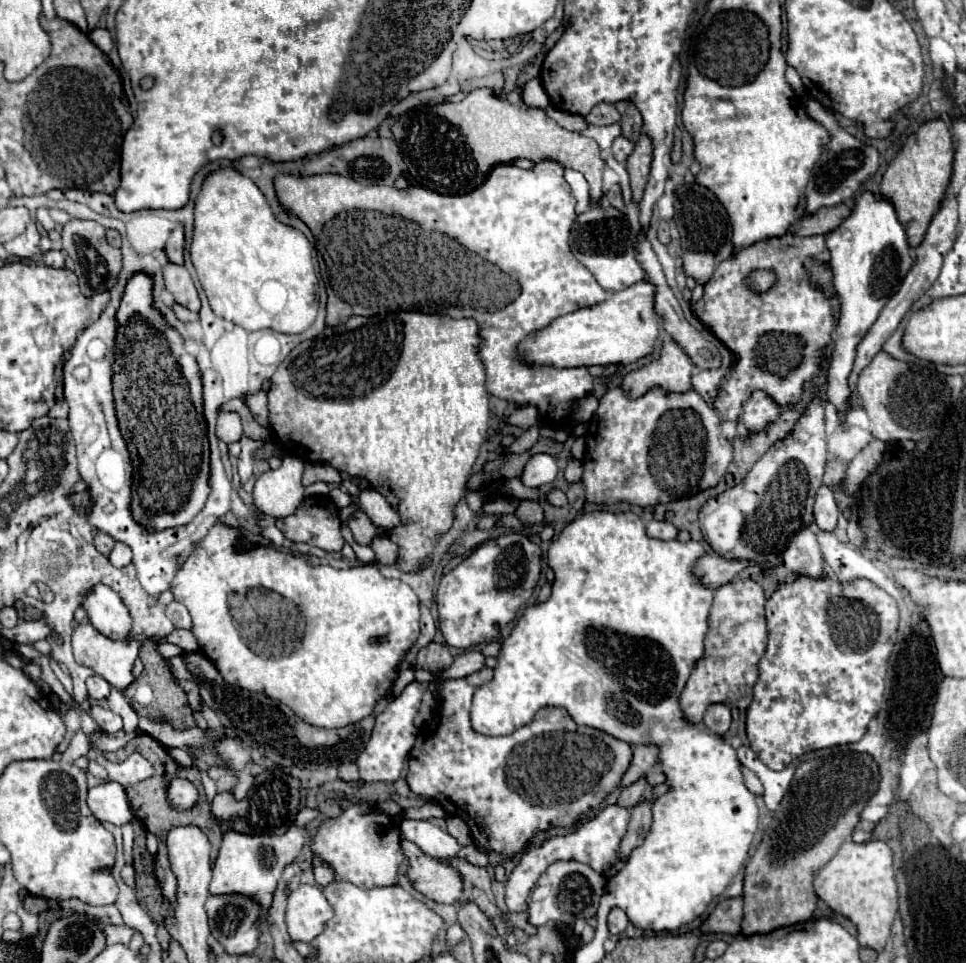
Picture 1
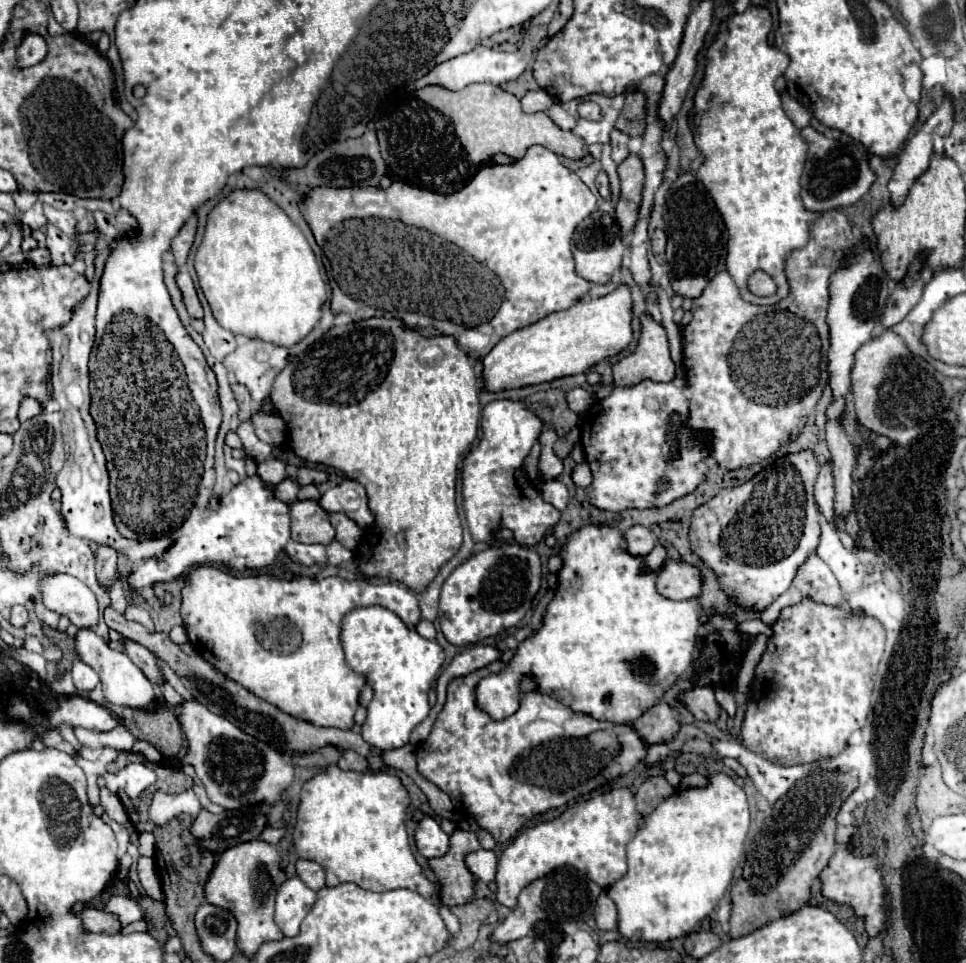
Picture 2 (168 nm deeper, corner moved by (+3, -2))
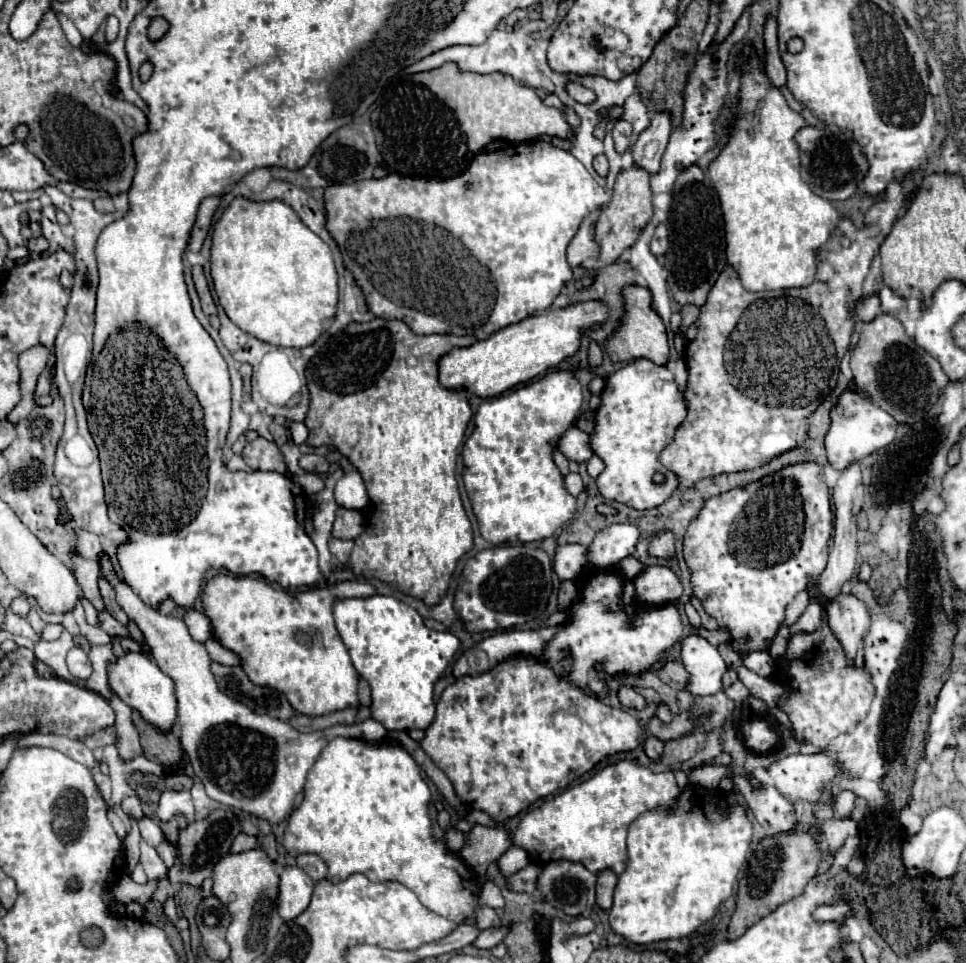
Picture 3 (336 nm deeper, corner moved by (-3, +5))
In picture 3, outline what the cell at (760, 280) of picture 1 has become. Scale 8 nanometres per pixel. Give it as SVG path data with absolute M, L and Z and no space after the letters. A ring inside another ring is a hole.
M756 50L750 52L748 60L738 64L740 70L740 92L736 106L736 122L730 128L728 144L722 148L716 160L712 160L708 174L718 192L724 228L726 228L726 256L728 264L738 272L742 286L750 292L758 290L784 290L784 288L804 288L812 284L816 274L814 254L826 244L838 222L836 208L814 196L808 184L800 176L800 152L794 144L796 132L806 124L806 120L794 112L782 92L768 82L764 72L764 62Z

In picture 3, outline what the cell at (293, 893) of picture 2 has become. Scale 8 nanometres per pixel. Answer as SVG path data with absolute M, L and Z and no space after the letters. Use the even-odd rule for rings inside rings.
M288 866L280 874L280 894L278 894L278 914L282 920L294 920L294 916L300 916L308 904L310 896L314 892L314 880L306 876L298 866Z

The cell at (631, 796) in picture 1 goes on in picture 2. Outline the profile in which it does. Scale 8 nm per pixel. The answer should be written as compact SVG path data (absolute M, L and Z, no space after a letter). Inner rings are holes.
M654 743L654 745L648 749L646 763L648 763L648 765L654 765L656 761L662 761L666 755L668 755L668 743Z

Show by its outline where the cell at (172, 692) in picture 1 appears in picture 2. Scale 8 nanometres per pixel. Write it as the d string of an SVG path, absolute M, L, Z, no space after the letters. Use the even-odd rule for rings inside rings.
M126 707L122 713L122 725L142 741L154 745L166 759L174 759L182 747L182 731L176 715L166 707L156 711L142 711Z

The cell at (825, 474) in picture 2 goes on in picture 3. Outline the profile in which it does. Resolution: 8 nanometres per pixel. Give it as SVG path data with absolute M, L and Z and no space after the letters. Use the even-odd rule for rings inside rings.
M844 392L832 410L832 426L826 434L826 454L834 470L844 470L850 462L864 458L884 446L888 446L896 436L896 420L864 398L860 392Z

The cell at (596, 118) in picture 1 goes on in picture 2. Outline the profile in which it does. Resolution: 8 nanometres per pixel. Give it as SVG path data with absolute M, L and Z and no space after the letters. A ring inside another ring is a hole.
M580 101L578 103L578 113L584 119L592 119L592 121L600 119L600 107L596 107L596 103L592 103L592 101Z

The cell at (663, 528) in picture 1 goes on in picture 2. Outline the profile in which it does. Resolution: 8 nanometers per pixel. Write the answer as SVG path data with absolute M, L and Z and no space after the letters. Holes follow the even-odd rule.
M634 525L634 527L626 529L624 541L626 541L626 553L638 555L638 557L648 555L656 545L656 537L652 535L652 531L642 525Z

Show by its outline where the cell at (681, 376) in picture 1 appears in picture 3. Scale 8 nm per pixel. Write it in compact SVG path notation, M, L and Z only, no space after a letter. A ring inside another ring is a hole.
M626 286L624 288L624 308L626 314L622 318L622 326L618 328L618 332L608 340L606 344L606 352L614 362L626 362L626 360L634 360L634 358L648 358L654 364L662 364L666 366L666 362L670 360L670 346L668 346L668 336L666 336L666 326L662 324L662 318L658 316L658 312L654 312L654 308L650 308L650 292L648 288L642 286Z

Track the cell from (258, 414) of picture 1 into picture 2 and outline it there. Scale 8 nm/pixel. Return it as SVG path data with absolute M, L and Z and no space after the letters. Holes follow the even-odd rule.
M258 413L252 417L256 435L268 445L280 445L286 439L286 423L278 415Z

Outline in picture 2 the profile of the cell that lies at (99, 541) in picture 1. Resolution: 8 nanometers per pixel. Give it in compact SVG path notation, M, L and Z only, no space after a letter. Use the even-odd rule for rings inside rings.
M98 547L96 551L96 577L104 589L112 589L116 581L116 551L112 547Z

